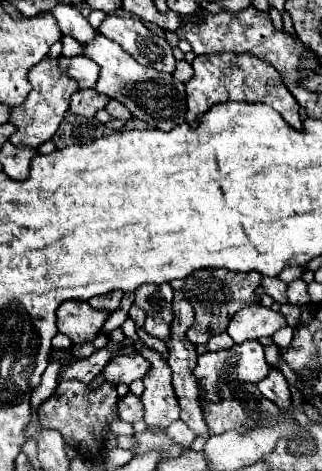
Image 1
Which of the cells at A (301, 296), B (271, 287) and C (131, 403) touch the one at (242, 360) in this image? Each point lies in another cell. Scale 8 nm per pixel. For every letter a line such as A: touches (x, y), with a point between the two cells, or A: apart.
A: apart
B: apart
C: apart

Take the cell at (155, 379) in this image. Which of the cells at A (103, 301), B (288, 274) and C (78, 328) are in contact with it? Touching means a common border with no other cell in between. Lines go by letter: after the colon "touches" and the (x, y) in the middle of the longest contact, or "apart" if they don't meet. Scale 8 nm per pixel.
A: apart
B: apart
C: apart

